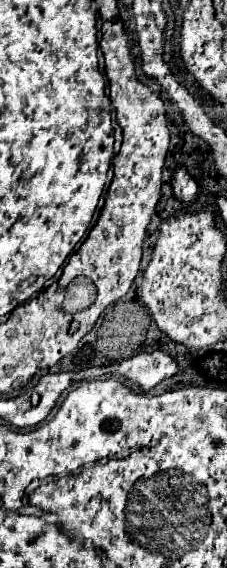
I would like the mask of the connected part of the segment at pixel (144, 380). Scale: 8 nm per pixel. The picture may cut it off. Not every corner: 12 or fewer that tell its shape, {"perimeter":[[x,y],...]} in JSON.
{"perimeter":[[164,351],[140,353],[114,363],[114,373],[150,391],[178,373]]}

